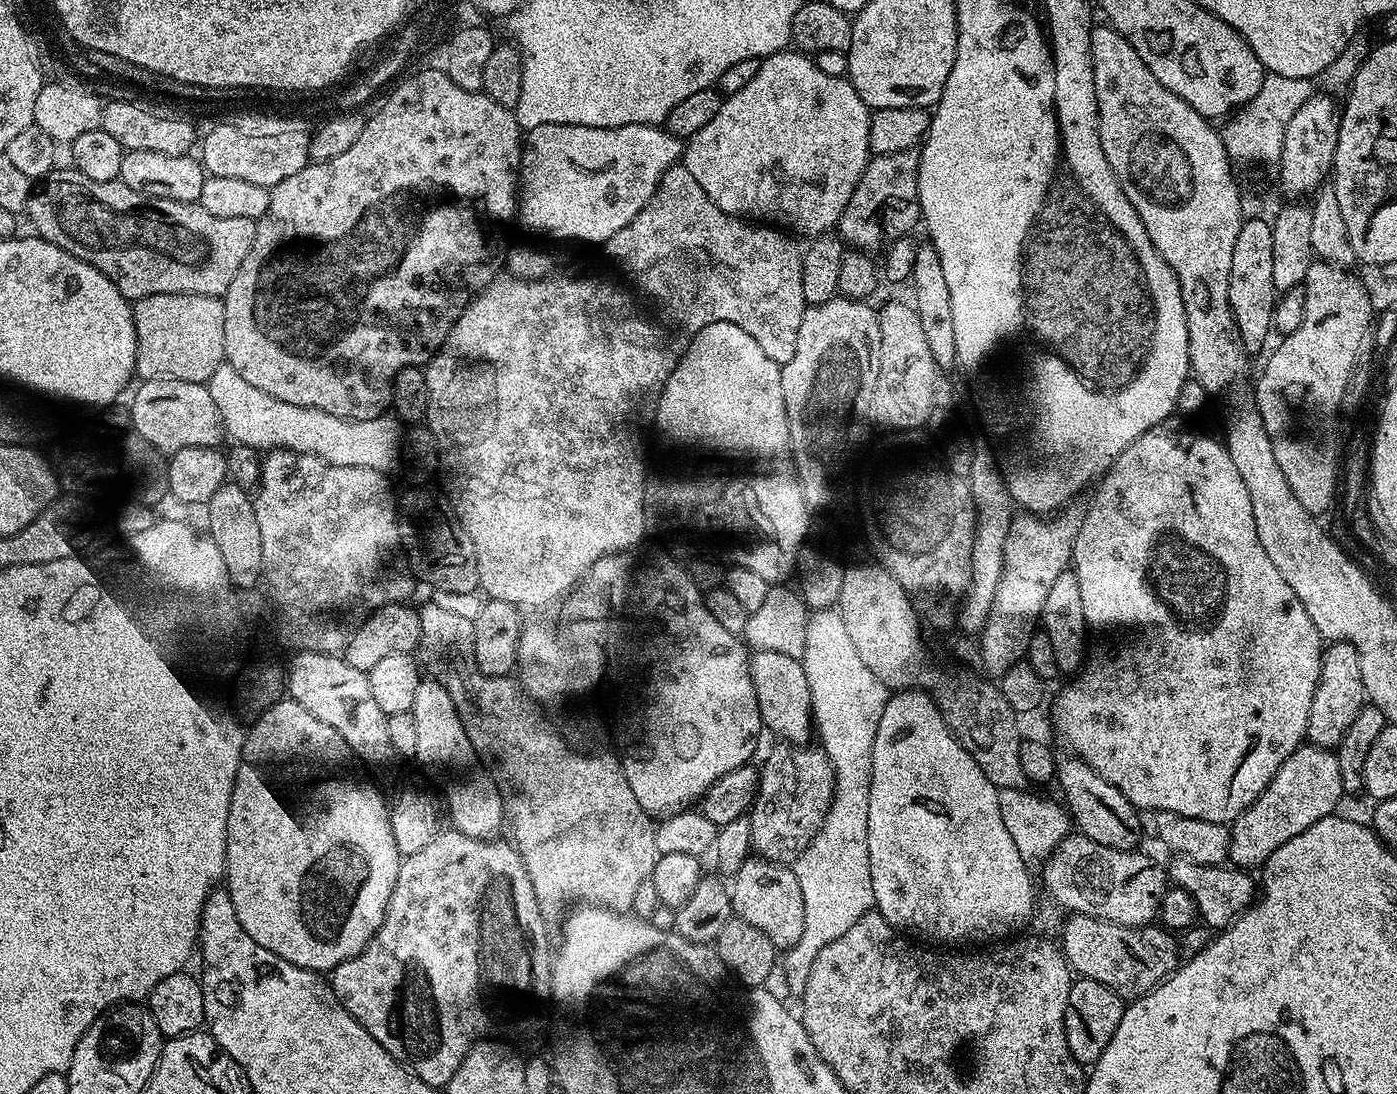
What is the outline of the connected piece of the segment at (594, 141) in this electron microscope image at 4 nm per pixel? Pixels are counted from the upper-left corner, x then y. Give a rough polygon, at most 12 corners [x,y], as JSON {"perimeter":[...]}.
{"perimeter":[[651,124],[529,128],[518,224],[605,244],[682,140]]}

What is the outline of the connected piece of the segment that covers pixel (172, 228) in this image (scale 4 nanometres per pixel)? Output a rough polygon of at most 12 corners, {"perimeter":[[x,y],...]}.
{"perimeter":[[57,166],[35,235],[129,302],[223,297],[256,221]]}

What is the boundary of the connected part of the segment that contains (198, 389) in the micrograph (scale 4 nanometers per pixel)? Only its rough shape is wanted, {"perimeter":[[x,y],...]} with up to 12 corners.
{"perimeter":[[145,380],[131,431],[161,454],[217,447],[207,384]]}

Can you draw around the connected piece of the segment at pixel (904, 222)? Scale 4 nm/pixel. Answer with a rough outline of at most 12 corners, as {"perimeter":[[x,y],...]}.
{"perimeter":[[916,150],[873,155],[840,215],[845,245],[869,254],[921,223]]}

